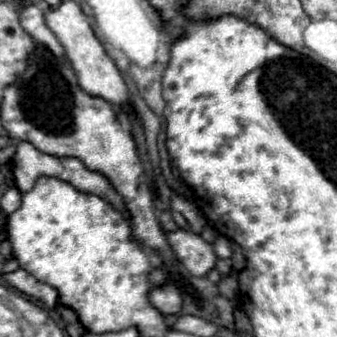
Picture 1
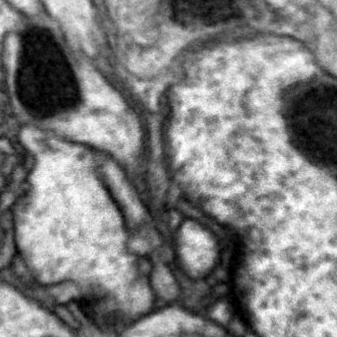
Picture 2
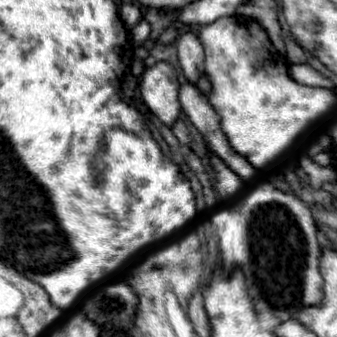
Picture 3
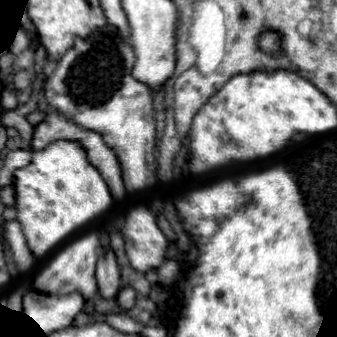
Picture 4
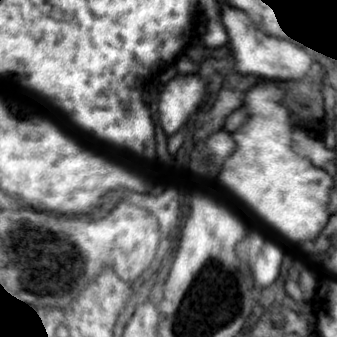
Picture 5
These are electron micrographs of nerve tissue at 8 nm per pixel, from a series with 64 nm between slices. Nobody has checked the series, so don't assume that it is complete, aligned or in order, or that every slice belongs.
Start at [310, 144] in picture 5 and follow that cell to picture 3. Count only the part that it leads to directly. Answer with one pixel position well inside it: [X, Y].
[306, 74]

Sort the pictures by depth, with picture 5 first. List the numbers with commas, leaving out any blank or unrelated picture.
5, 2, 3, 4, 1

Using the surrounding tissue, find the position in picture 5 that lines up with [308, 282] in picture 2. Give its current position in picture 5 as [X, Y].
[121, 6]

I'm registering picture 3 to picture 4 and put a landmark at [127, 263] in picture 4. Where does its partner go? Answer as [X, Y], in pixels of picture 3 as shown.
[172, 64]

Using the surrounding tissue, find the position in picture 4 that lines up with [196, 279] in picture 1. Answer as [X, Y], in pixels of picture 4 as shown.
[135, 271]

